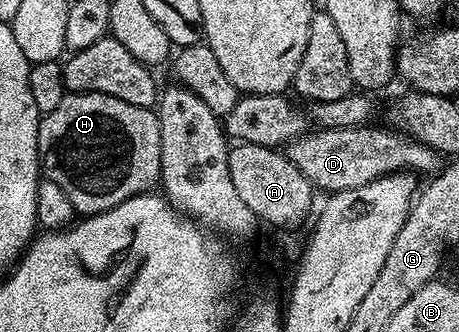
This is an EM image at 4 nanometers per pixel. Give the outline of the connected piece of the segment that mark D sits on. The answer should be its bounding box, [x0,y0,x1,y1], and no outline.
[286,124,442,195]

